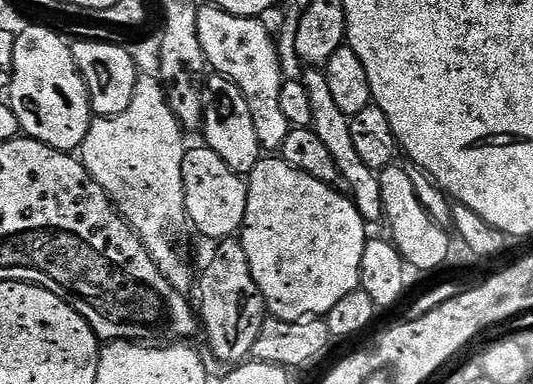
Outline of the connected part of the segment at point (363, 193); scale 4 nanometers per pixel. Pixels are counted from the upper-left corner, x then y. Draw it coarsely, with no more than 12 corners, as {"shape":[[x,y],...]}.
{"shape":[[326,73],[301,80],[313,103],[310,129],[337,160],[340,179],[368,223],[382,223],[381,184],[364,164]]}

